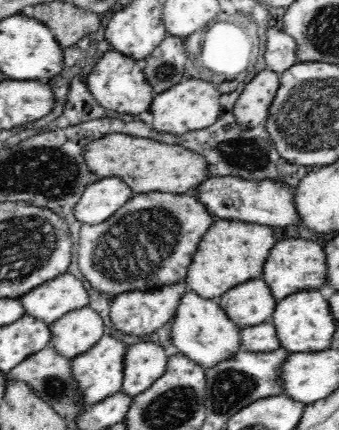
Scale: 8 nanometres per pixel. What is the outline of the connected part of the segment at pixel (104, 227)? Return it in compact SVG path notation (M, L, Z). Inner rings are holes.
M148 191L135 194L110 218L99 223L82 223L75 252L83 277L101 293L116 296L130 291L150 291L166 284L185 281L200 240L214 226L218 218L211 214L196 194L174 194L172 191Z

